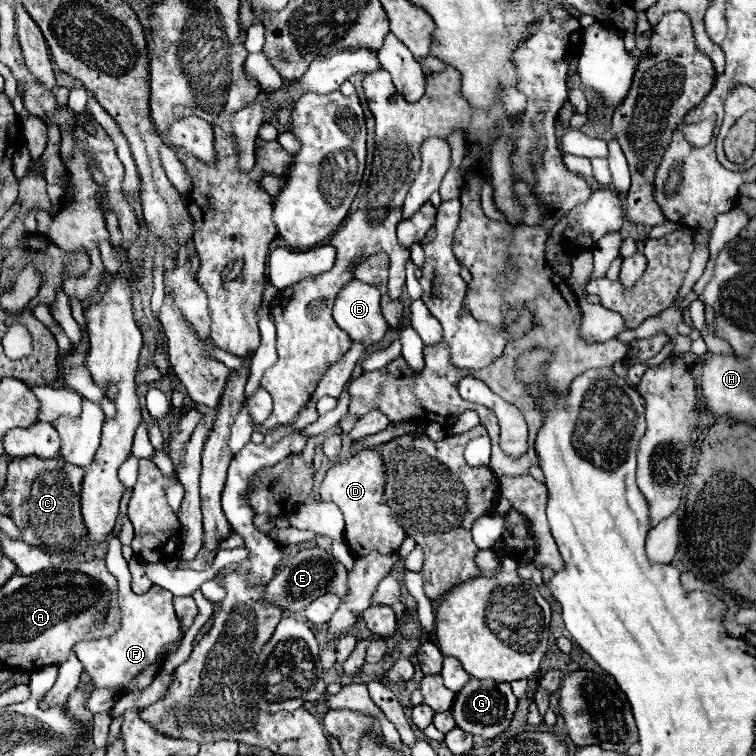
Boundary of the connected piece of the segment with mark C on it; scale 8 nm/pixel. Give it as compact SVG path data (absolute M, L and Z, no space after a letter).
M25 456L11 460L5 486L5 504L27 544L43 548L49 554L59 554L63 560L69 560L75 554L91 554L91 540L81 518L79 502L83 474L83 468L65 464L61 458L45 460L39 456Z

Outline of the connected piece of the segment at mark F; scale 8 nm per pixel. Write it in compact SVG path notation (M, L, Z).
M115 534L109 538L109 552L107 552L107 570L117 578L117 602L121 612L121 626L113 636L97 638L97 640L83 640L75 644L75 654L83 664L83 670L89 674L93 688L115 688L119 694L127 694L135 688L147 688L153 678L161 670L161 662L165 662L167 646L179 642L183 638L181 620L173 608L173 594L153 586L149 592L137 596L131 590L129 568L121 556L121 542Z

